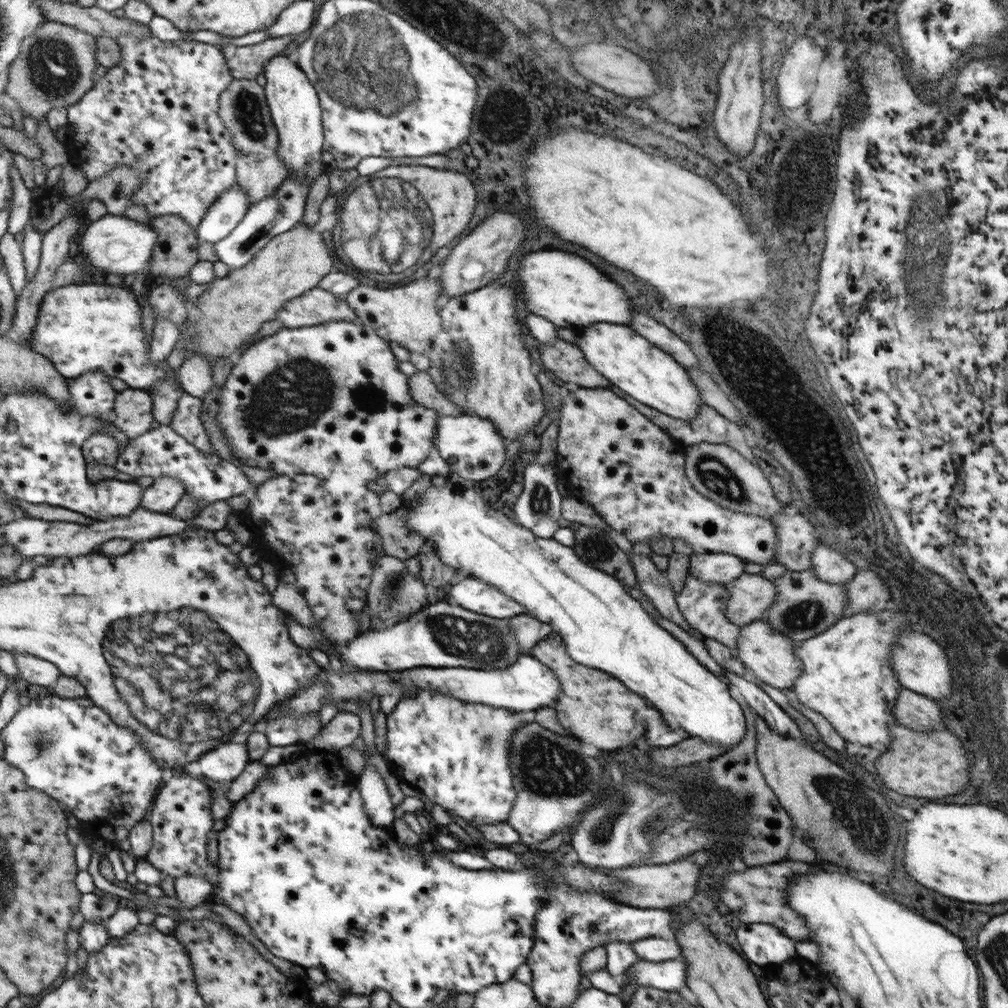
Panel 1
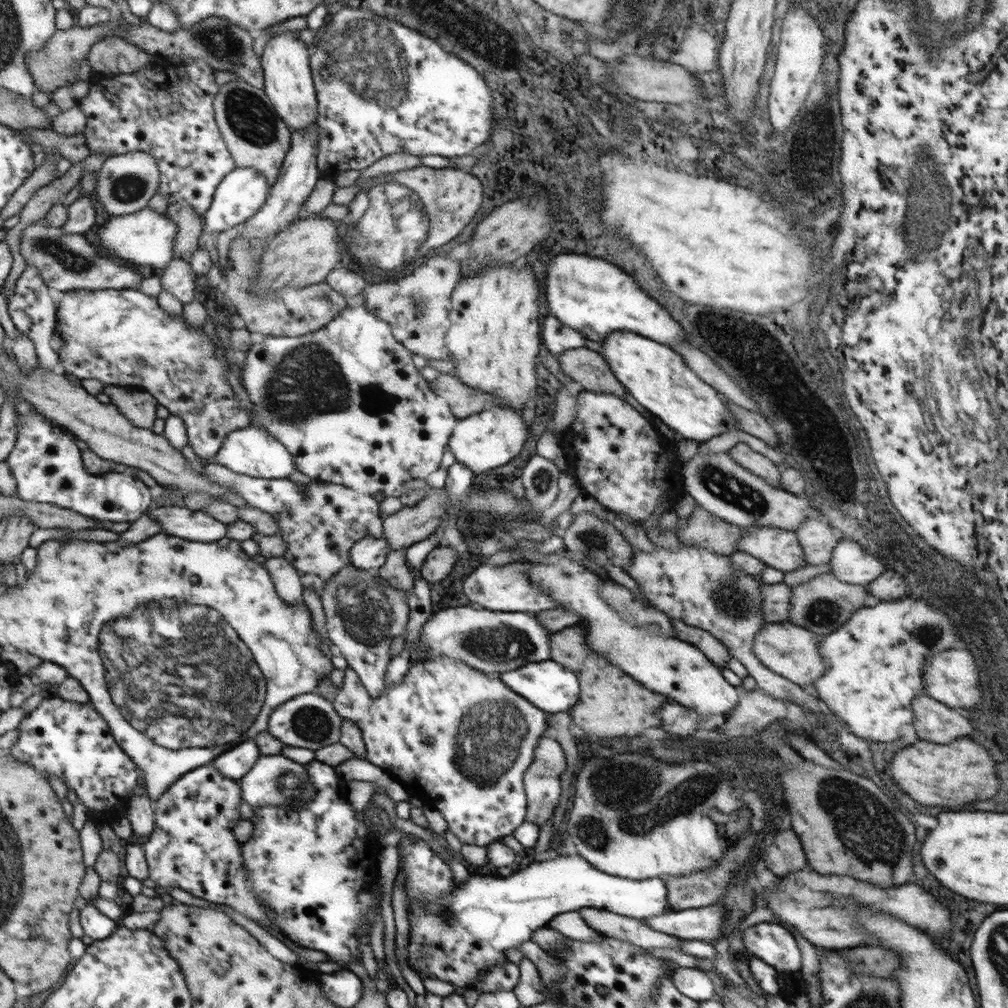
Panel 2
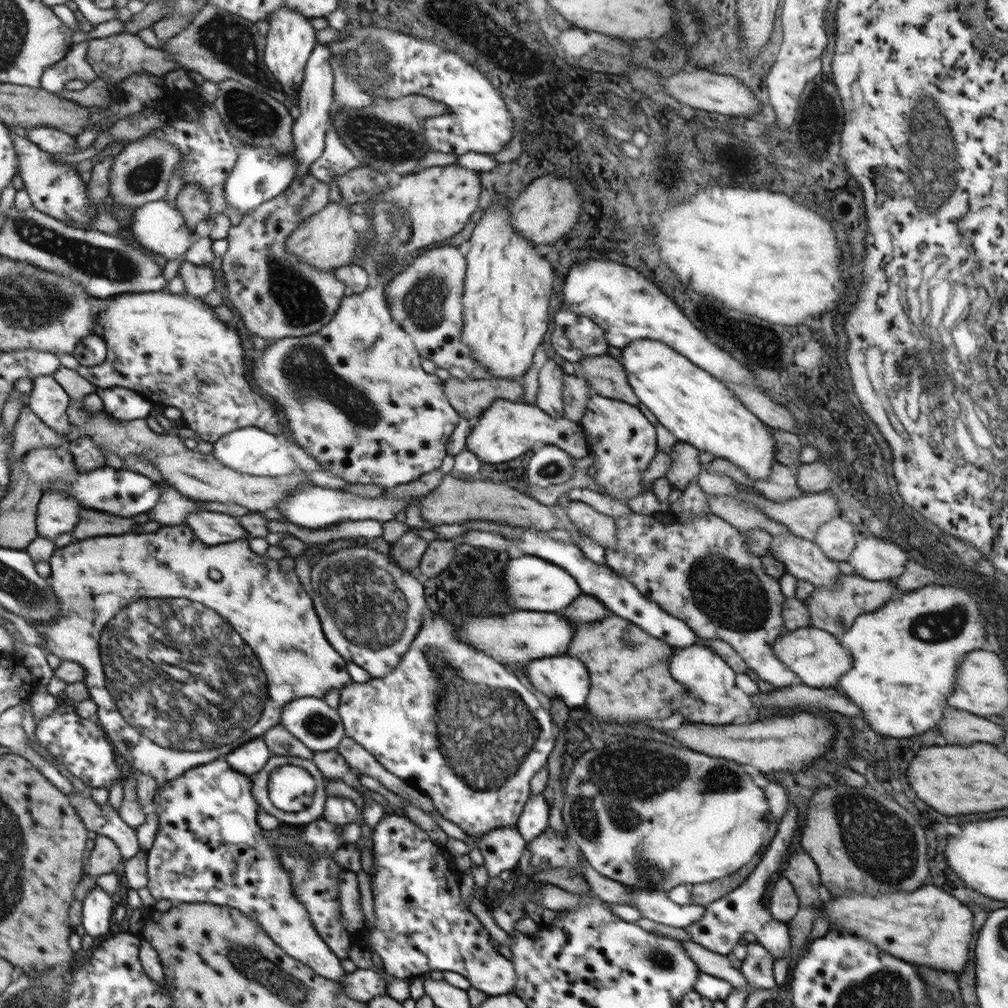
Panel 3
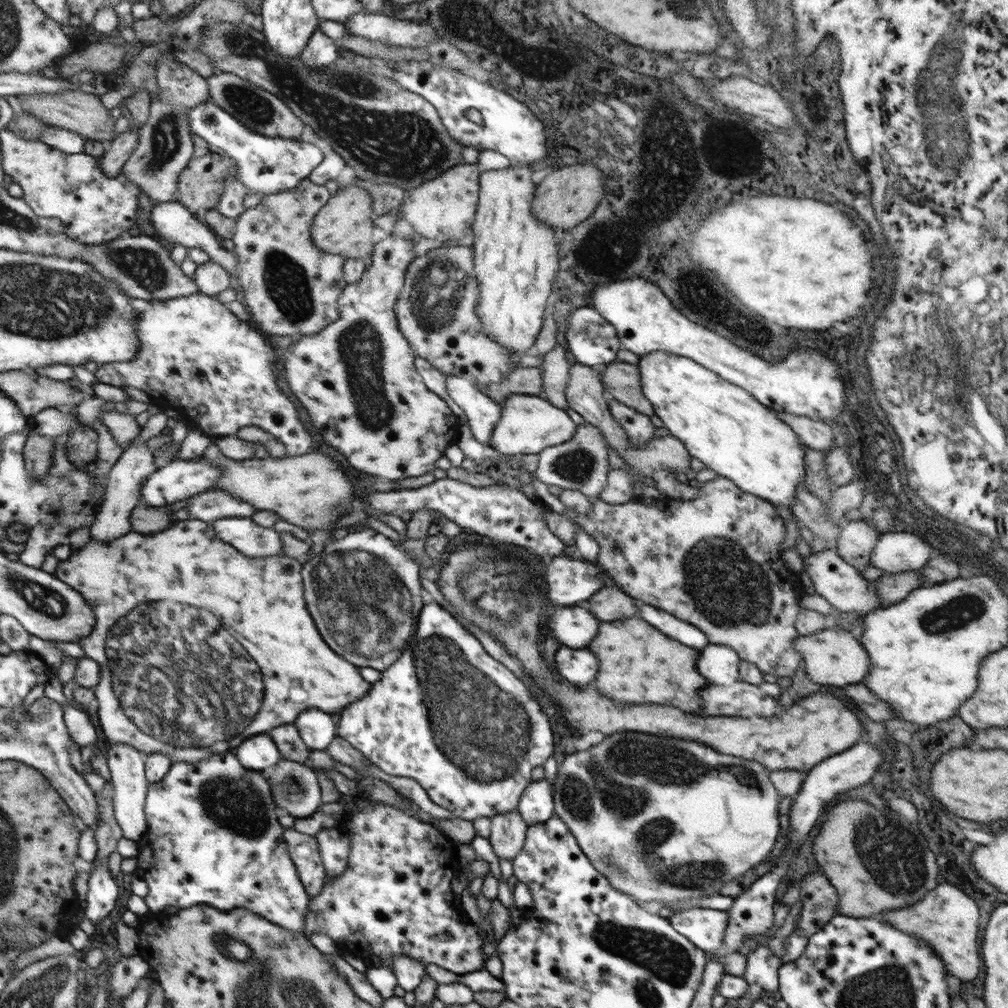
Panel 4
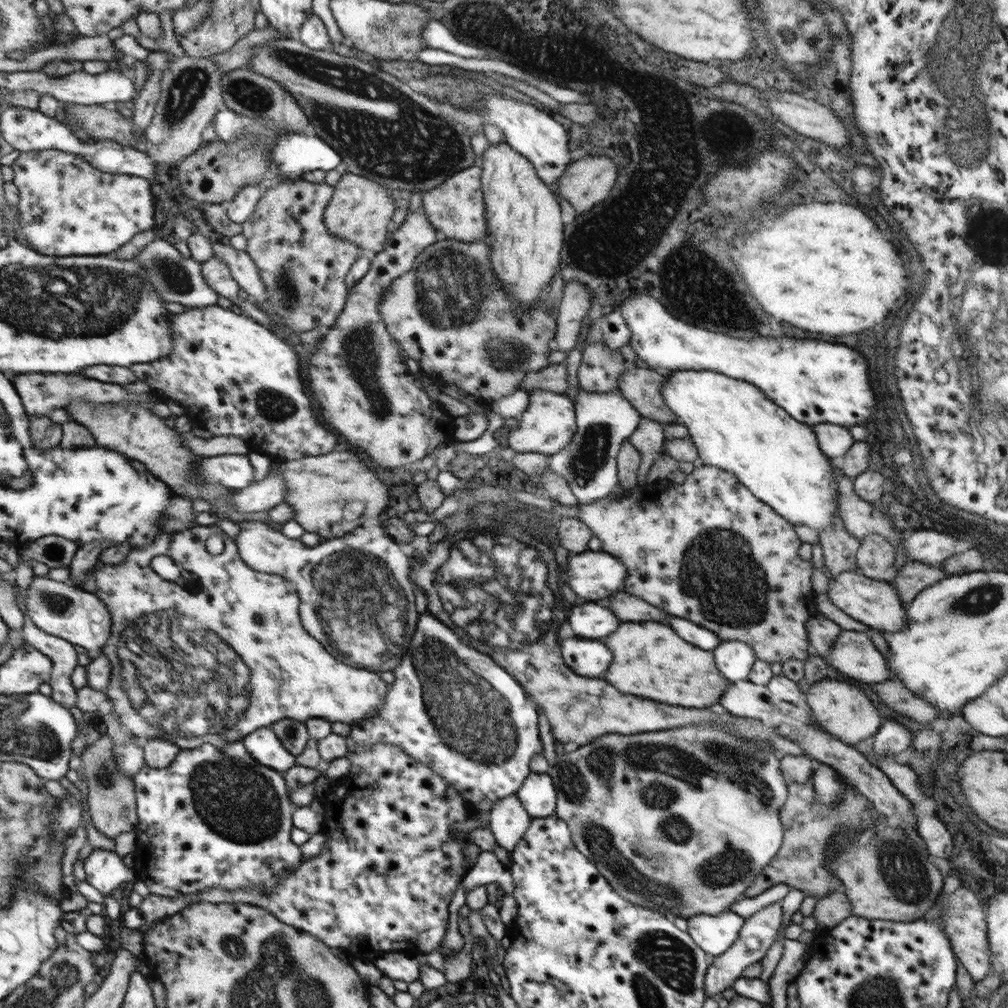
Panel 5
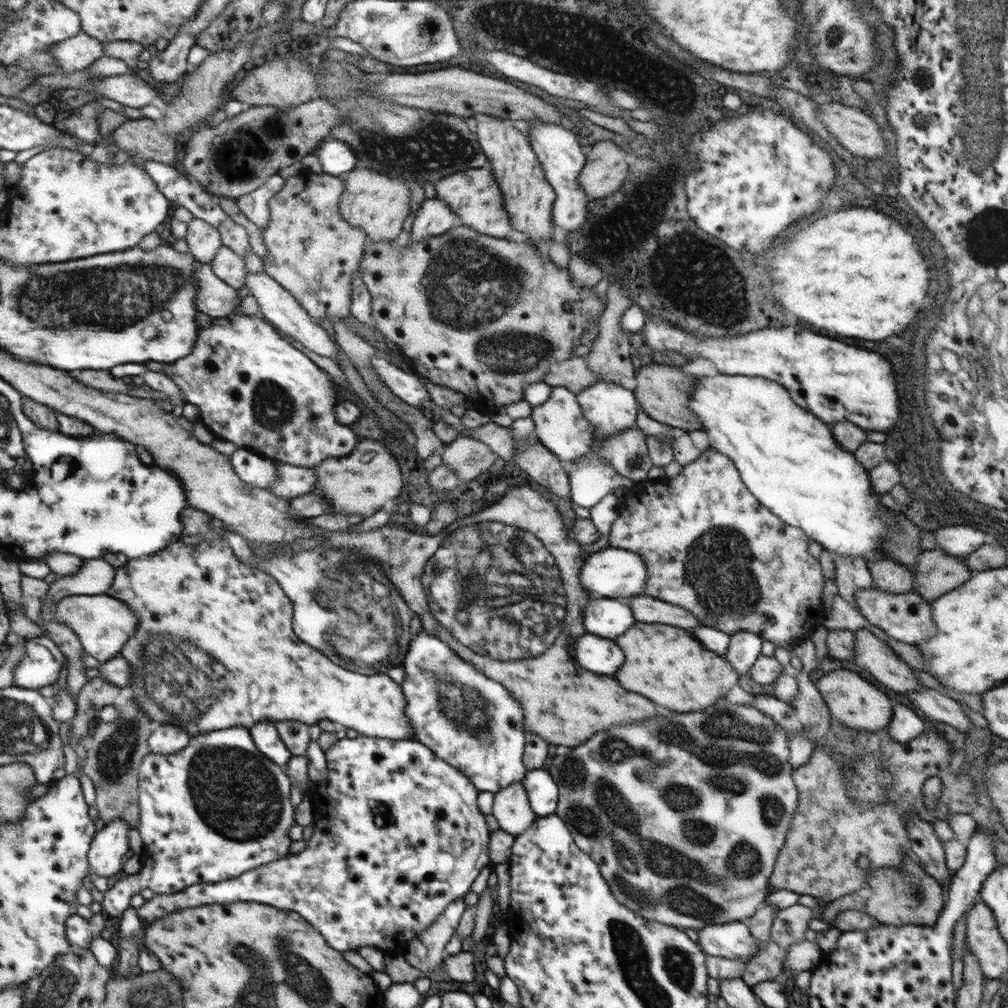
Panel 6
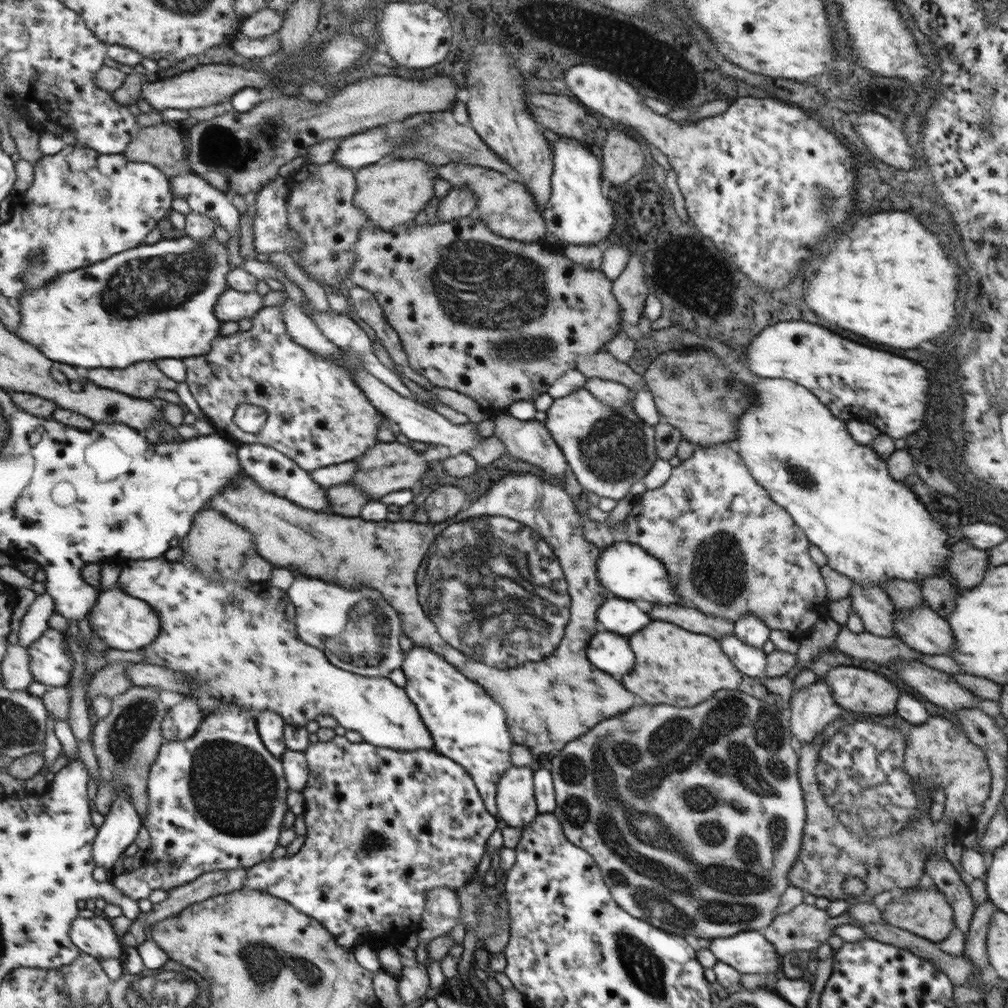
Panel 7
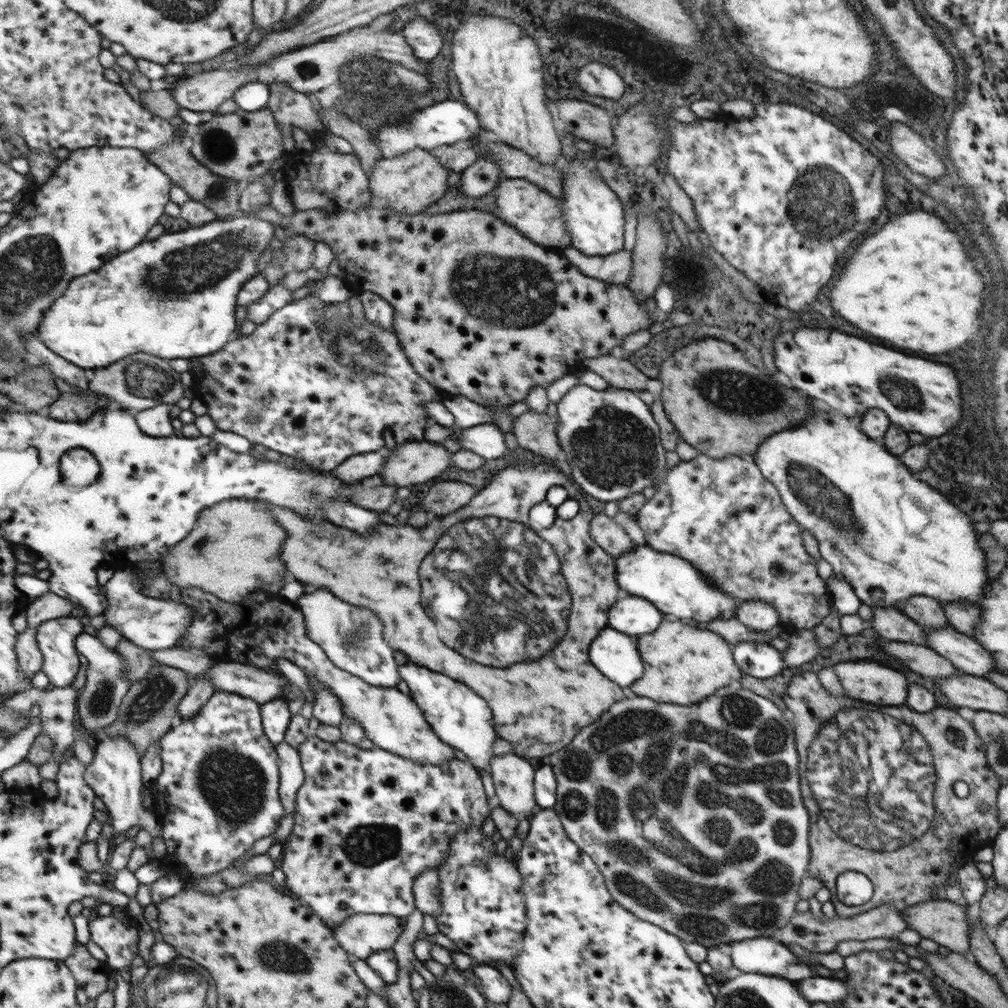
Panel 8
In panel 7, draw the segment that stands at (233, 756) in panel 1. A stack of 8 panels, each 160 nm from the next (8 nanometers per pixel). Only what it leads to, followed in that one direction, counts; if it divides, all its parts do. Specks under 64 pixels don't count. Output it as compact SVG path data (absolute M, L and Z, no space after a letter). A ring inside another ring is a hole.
M272 710L259 713L257 720L260 735L269 752L281 758L288 749L286 745L286 720L278 712Z

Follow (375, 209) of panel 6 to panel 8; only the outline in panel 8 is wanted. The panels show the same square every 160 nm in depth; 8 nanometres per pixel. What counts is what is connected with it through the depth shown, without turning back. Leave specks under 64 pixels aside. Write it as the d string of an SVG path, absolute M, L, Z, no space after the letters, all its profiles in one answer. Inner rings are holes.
M417 147L393 158L383 158L369 174L374 204L392 208L396 213L419 213L441 199L449 189L447 176L450 173L432 152Z

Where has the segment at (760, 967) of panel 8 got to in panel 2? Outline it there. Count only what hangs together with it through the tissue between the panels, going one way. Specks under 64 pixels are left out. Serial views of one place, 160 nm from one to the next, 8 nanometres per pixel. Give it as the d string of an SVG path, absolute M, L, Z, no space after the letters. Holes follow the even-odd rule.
M577 854L567 855L563 857L559 855L553 859L547 861L538 861L532 862L527 865L527 867L519 870L513 869L513 872L506 876L496 876L494 873L491 875L479 875L476 872L470 870L469 877L463 881L463 883L455 883L453 887L453 892L439 894L439 897L427 905L421 905L421 913L415 911L413 905L407 905L407 922L409 925L409 943L407 945L407 958L406 963L410 970L415 971L418 976L423 979L423 973L427 974L427 978L437 978L437 980L444 980L449 982L454 987L463 987L471 989L474 986L474 982L485 972L488 971L491 966L499 964L499 962L507 962L504 952L507 948L516 948L525 940L530 940L530 936L534 935L535 930L539 930L546 925L546 923L553 917L555 914L562 914L563 912L578 911L579 908L595 908L595 909L604 909L605 911L611 912L615 915L620 915L623 917L633 918L633 919L649 919L651 916L665 915L669 913L670 910L667 908L667 899L666 899L666 885L664 880L647 878L643 880L629 880L628 878L619 878L619 876L611 876L605 872L599 872L599 869L596 869L594 865L589 864L582 856Z

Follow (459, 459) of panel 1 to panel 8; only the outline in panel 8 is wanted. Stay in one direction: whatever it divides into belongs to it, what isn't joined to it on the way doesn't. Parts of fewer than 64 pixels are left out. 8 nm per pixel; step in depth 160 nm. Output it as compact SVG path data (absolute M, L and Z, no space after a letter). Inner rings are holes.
M577 384L559 399L556 407L559 428L555 429L555 436L571 468L571 479L590 497L605 503L617 502L625 496L641 493L643 489L653 485L657 474L664 472L665 462L659 442L659 428L637 392L609 385L599 390Z

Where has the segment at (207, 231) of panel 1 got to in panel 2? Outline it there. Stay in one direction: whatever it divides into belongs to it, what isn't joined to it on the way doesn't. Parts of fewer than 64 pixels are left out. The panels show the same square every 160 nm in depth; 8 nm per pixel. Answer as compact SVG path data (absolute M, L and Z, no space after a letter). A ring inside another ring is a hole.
M236 166L235 170L222 180L215 193L214 203L204 214L205 232L218 234L231 226L247 222L266 205L271 191L272 186L269 184L267 175L260 173L255 167Z

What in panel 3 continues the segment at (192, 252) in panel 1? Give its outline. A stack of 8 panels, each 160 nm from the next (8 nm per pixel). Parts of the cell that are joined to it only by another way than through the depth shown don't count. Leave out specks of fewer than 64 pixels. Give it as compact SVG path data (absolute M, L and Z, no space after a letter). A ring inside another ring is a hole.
M187 183L177 195L176 205L184 214L188 227L194 232L199 222L208 221L214 212L209 193L197 183Z

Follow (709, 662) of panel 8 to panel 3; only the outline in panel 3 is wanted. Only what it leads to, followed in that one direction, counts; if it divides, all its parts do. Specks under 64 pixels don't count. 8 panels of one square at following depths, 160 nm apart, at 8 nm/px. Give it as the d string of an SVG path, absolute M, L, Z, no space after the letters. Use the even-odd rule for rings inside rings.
M623 617L577 623L566 653L586 665L591 678L591 696L587 696L585 706L593 716L605 722L623 724L629 720L665 718L671 714L667 702L685 692L685 687L677 684L667 670L671 646L645 634Z

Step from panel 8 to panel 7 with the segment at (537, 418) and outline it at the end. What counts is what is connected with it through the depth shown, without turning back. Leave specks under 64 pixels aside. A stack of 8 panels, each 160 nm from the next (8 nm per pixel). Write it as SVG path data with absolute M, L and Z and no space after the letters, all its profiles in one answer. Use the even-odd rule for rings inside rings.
M504 415L491 420L491 422L494 424L493 435L495 435L495 438L501 440L501 444L503 444L503 448L505 448L507 454L522 462L534 464L537 468L545 472L541 474L549 474L552 478L561 479L568 464L565 463L561 450L555 445L551 435L549 435L549 432L547 432L542 423L534 419L519 421L511 418L511 416Z

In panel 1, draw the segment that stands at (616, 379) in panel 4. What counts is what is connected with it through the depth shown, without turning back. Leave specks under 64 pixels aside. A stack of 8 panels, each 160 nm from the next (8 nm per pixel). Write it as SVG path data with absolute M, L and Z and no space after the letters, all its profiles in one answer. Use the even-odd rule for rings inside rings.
M562 339L539 342L540 361L554 376L583 388L608 388L610 381L597 372L582 350Z

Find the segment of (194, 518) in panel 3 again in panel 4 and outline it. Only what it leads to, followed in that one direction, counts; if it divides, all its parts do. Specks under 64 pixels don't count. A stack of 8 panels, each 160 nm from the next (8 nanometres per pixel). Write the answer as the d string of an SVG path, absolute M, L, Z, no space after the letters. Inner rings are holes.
M232 516L212 523L219 537L249 558L281 557L284 551L282 533L265 528L252 517Z

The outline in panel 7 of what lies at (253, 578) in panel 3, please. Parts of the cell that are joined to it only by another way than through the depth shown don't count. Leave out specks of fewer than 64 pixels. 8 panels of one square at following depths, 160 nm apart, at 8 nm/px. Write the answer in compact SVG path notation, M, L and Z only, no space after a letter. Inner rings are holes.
M160 557L152 560L129 562L128 565L123 568L118 584L131 596L146 600L162 616L162 634L160 634L158 640L151 646L142 649L146 656L145 663L164 666L191 676L193 680L195 680L195 682L193 682L194 688L189 694L185 694L185 697L195 698L195 700L197 700L199 708L201 708L202 713L205 714L204 718L215 709L219 709L221 706L227 706L227 704L239 704L239 706L243 706L243 708L249 709L255 718L259 716L259 713L266 710L278 712L286 720L286 724L304 725L307 724L307 722L311 722L311 720L316 721L320 714L325 713L331 714L331 716L334 716L339 721L341 726L349 730L357 731L363 740L377 747L407 751L418 750L418 748L422 748L423 750L434 750L434 742L432 741L430 733L426 725L422 723L422 719L418 715L418 711L415 709L413 702L410 701L410 697L406 695L405 688L397 687L387 677L368 677L349 672L347 669L339 668L329 660L326 652L323 652L323 649L307 644L299 636L296 623L296 606L291 602L291 597L288 595L287 591L271 586L268 581L253 582L249 581L245 576L238 576L237 580L218 582L218 580L213 580L198 570L189 568L189 565L185 565L181 561L169 562L165 560L164 557Z

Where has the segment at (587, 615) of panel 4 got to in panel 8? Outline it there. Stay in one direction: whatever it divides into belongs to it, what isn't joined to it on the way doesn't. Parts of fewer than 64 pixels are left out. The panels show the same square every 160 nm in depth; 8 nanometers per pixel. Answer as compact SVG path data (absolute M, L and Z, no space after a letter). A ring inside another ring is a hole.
M625 594L610 607L606 626L629 636L649 634L659 628L661 614L651 601Z

